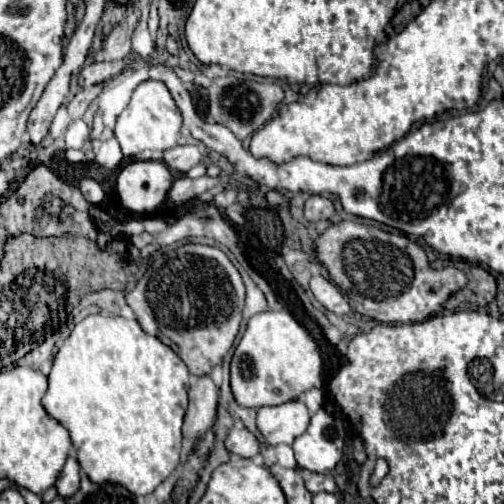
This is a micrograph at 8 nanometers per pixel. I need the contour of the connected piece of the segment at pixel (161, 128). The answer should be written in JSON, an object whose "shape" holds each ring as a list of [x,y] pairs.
{"shape":[[[146,80],[136,86],[128,106],[122,110],[122,114],[116,120],[114,134],[120,142],[122,154],[126,158],[132,158],[136,154],[142,154],[144,150],[168,150],[178,144],[182,128],[182,116],[176,108],[168,88],[158,80]]]}

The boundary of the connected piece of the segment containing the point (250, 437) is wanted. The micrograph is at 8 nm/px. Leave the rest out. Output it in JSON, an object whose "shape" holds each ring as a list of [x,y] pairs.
{"shape":[[[234,426],[226,438],[226,448],[232,454],[240,454],[242,458],[252,458],[260,452],[260,442],[248,428]]]}

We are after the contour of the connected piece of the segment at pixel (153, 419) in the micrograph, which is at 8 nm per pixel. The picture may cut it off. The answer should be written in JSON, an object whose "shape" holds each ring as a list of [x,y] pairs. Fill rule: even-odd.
{"shape":[[[92,314],[78,322],[66,342],[60,346],[48,390],[42,398],[46,412],[56,418],[72,438],[78,462],[92,482],[116,482],[132,494],[152,494],[182,460],[182,422],[188,406],[190,372],[178,354],[156,336],[146,334],[136,320],[122,316]]]}

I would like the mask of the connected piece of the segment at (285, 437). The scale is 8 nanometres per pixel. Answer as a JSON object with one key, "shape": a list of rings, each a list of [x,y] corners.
{"shape":[[[302,400],[284,402],[282,406],[258,408],[258,430],[268,444],[292,444],[310,422],[310,412]]]}

